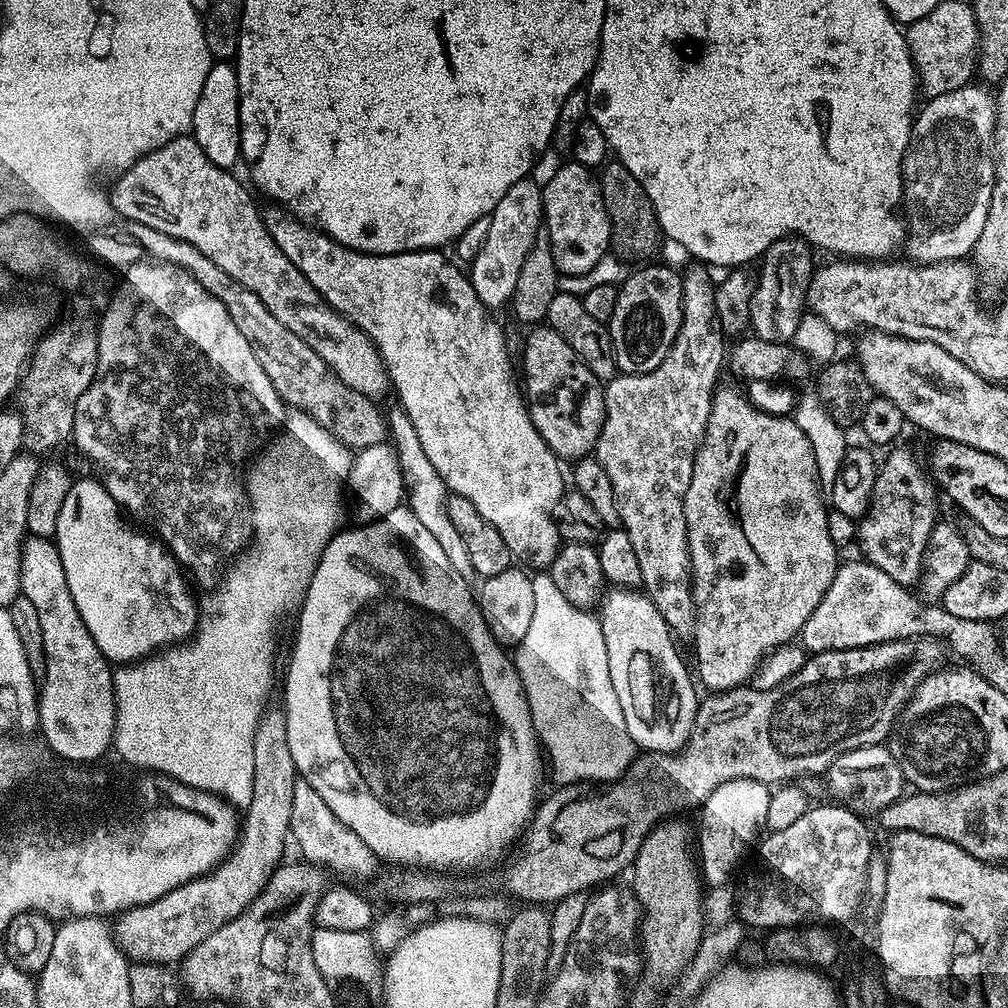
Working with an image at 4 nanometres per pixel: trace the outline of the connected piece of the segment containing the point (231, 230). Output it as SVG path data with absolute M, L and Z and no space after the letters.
M191 135L179 136L140 160L134 160L129 168L117 175L120 177L110 191L112 211L117 217L142 222L142 226L150 226L162 234L170 234L170 238L190 242L194 250L202 250L202 254L206 254L206 258L210 258L214 266L226 270L226 274L230 274L234 282L258 294L262 306L266 306L266 310L270 310L270 314L274 314L274 318L278 318L282 326L292 324L292 328L296 328L296 324L300 324L300 328L296 328L296 332L300 332L298 338L304 336L304 332L308 332L312 340L320 340L320 332L340 332L340 336L344 336L344 332L352 332L354 325L348 328L350 322L344 316L339 316L333 308L328 312L320 312L323 298L308 300L314 286L306 282L298 265L290 262L290 258L286 258L282 250L278 250L274 238L270 238L266 230L261 209L252 205L251 194L232 175L229 169L210 162L210 158L202 154L202 146L198 146Z

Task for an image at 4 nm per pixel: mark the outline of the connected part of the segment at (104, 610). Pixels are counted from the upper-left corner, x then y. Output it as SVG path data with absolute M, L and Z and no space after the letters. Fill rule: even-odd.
M76 478L70 486L70 494L66 494L66 502L62 502L54 537L62 558L62 570L66 570L70 598L74 598L74 606L78 606L78 614L82 622L86 622L86 630L90 630L90 638L97 644L98 650L116 666L128 666L161 650L184 644L195 633L198 623L198 611L188 593L182 565L159 539L153 538L147 531L144 533L131 528L127 522L115 498L99 479Z

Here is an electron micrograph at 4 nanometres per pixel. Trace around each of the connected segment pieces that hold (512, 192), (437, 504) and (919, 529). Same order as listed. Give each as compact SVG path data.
M532 178L514 182L510 190L506 190L502 202L494 206L490 216L490 231L486 233L486 242L482 242L482 250L478 250L478 258L470 261L470 279L474 286L474 294L489 310L497 310L511 301L514 286L518 283L518 273L522 271L522 262L526 262L526 254L536 241L536 235L542 231L544 218L544 194L541 185L535 184Z
M394 398L389 399L384 410L385 419L388 422L389 439L391 445L396 451L397 459L402 470L406 487L406 502L408 507L418 522L434 535L442 550L449 559L451 568L457 570L464 581L473 583L477 579L474 566L471 565L470 554L467 553L467 547L463 539L459 536L458 530L455 529L453 522L450 520L448 512L449 491L445 482L442 481L441 475L438 474L434 466L430 463L430 458L426 457L425 450L422 449L422 442L419 441L418 432L414 424L410 421L405 412L405 408Z
M893 447L888 453L893 452L879 465L868 512L858 521L860 548L864 551L861 552L863 559L878 566L878 570L886 570L894 582L916 586L921 583L925 571L924 556L930 534L938 523L938 484L910 449L898 447Z

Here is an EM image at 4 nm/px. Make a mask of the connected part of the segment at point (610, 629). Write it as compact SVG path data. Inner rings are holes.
M616 586L603 597L598 615L602 638L606 638L610 682L614 682L614 694L618 694L630 738L645 753L678 752L694 726L697 685L689 665L687 668L680 657L681 649L672 631L658 614L658 606L643 591Z

